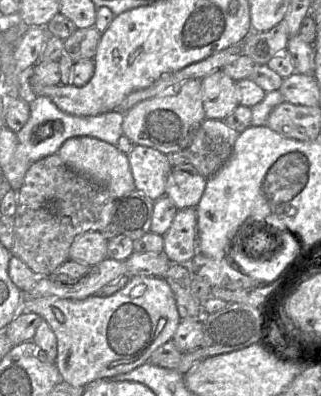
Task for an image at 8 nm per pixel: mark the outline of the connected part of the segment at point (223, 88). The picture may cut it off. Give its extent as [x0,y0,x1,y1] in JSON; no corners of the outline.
[201,70,240,120]

